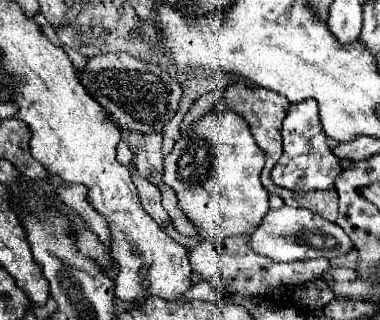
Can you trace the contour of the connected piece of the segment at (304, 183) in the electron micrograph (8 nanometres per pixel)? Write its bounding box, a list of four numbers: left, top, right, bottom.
[272,99,342,193]

